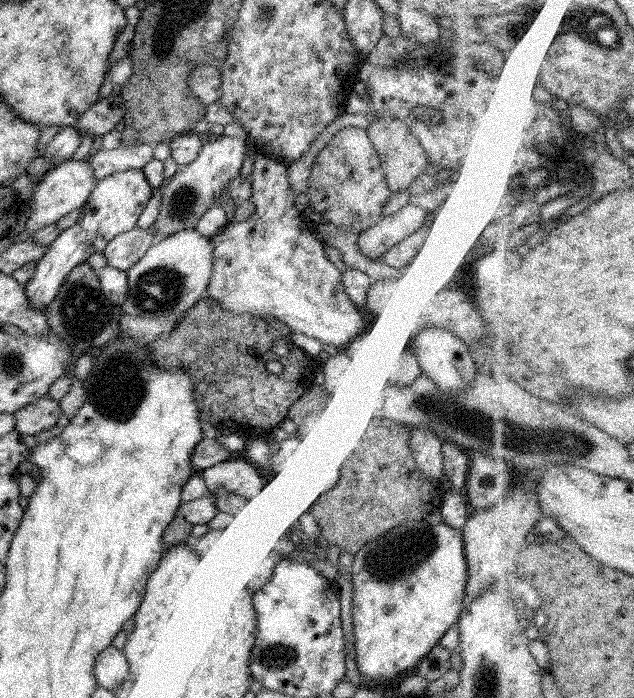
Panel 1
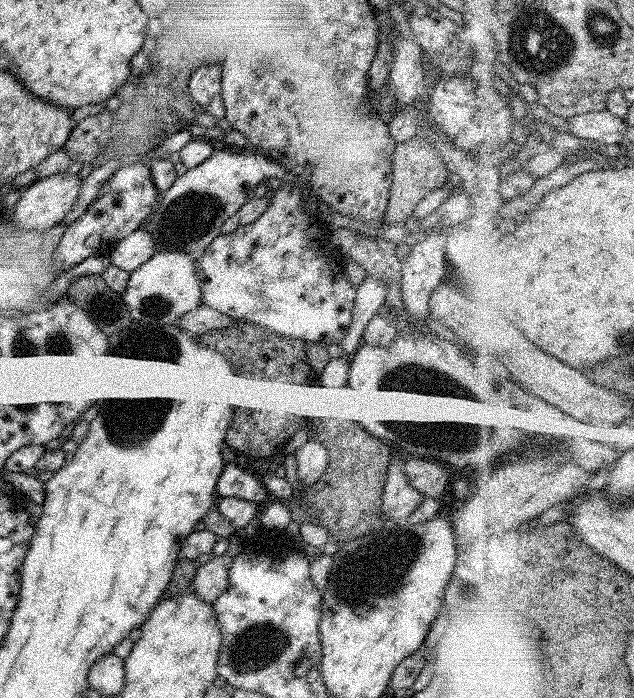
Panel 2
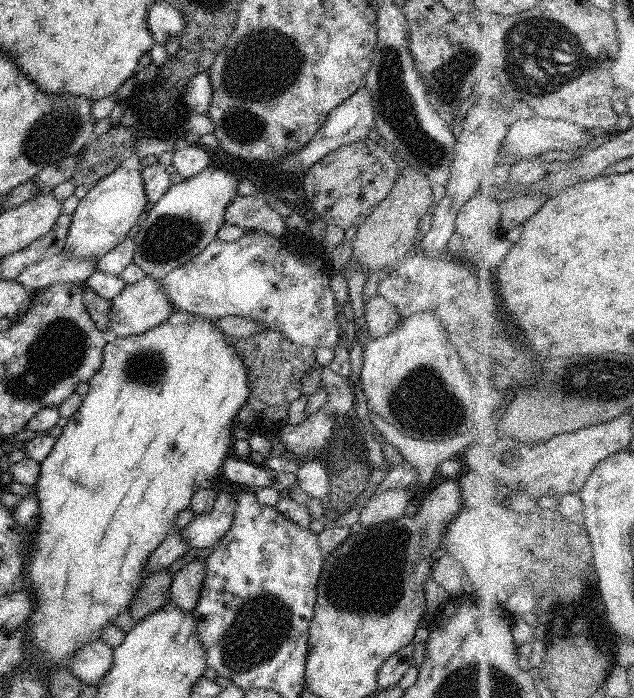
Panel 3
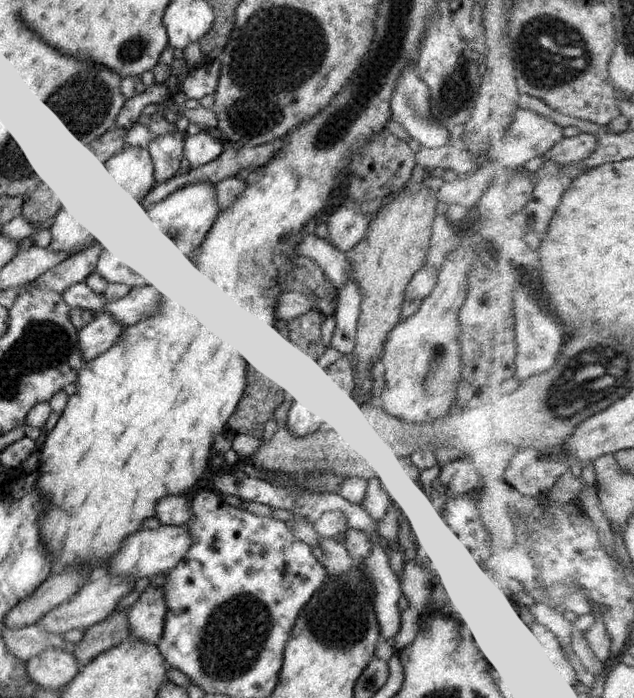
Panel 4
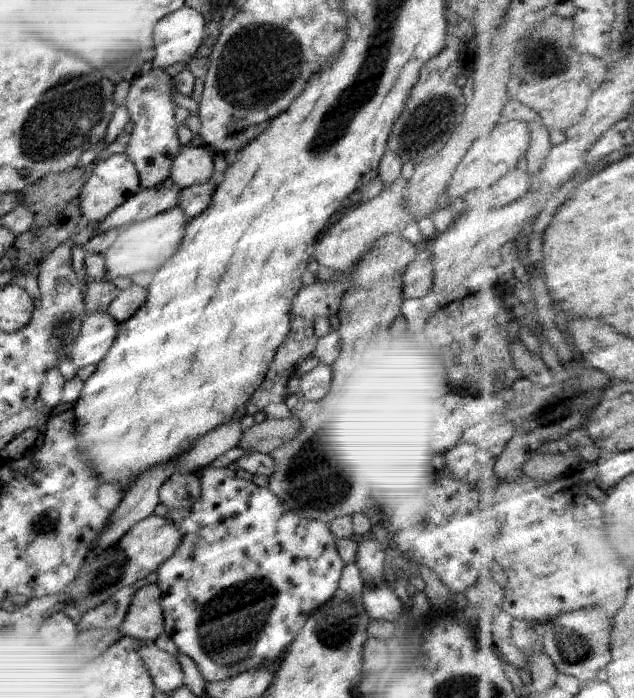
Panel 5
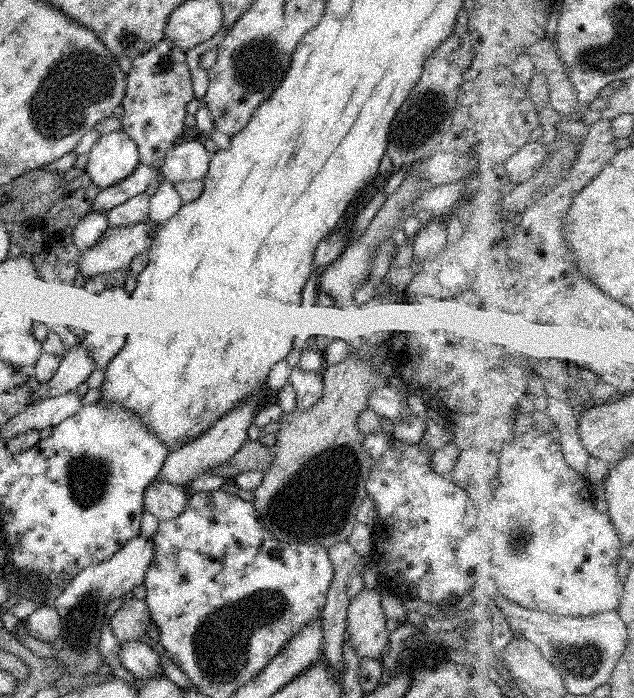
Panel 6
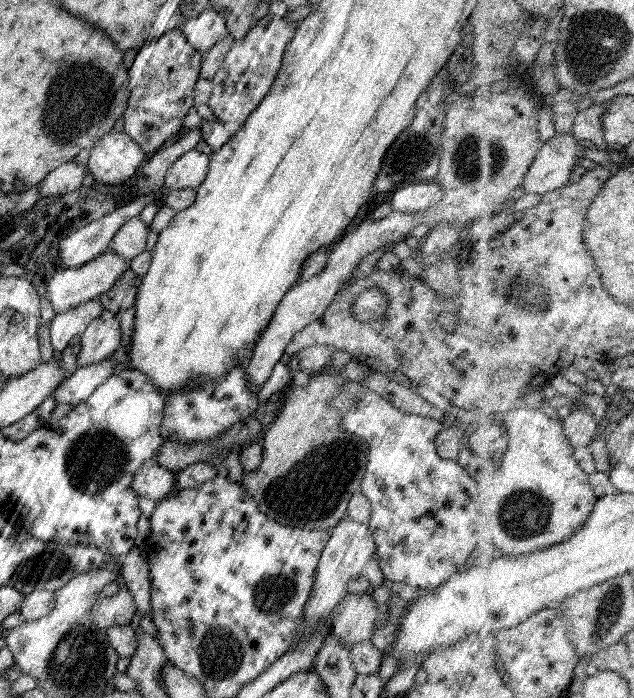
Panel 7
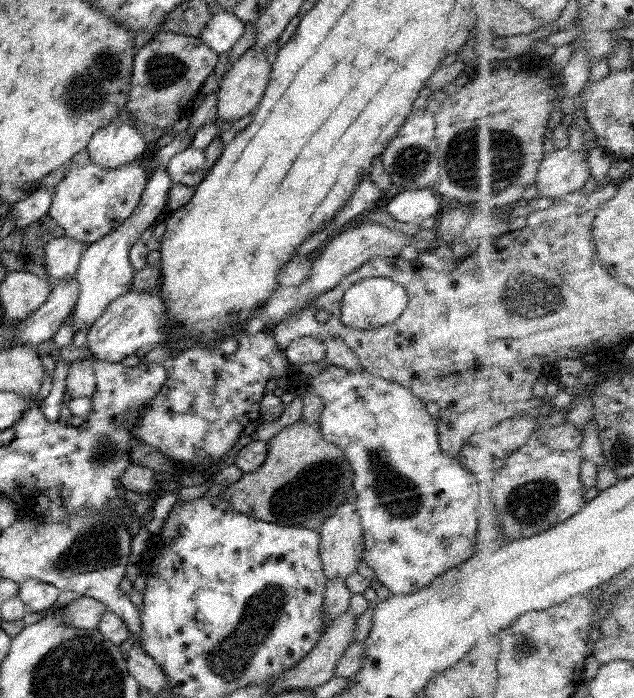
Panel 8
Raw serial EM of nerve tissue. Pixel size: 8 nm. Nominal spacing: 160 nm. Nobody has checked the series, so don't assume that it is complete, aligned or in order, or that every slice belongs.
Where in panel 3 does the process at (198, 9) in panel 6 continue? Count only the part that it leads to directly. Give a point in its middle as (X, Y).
(164, 22)

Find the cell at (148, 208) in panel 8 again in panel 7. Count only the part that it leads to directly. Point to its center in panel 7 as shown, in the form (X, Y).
(65, 326)

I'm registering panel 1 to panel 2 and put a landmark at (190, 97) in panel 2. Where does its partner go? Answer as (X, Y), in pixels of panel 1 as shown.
(172, 95)

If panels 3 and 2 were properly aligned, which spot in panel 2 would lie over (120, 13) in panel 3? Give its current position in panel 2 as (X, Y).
(121, 5)

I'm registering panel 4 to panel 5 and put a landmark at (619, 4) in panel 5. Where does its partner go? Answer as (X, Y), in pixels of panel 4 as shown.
(624, 0)

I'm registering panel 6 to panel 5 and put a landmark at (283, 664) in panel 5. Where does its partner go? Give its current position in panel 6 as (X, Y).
(281, 678)

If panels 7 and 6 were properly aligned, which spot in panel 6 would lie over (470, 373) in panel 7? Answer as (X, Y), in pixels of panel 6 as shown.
(468, 387)

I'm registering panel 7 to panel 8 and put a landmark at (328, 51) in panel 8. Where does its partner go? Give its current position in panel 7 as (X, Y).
(328, 51)

